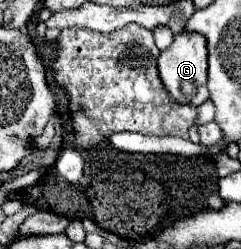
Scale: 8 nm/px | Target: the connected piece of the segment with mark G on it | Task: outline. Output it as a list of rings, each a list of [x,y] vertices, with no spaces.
[[[179,33],[169,49],[161,51],[159,59],[159,77],[163,81],[165,91],[169,97],[179,105],[193,105],[199,107],[209,99],[207,91],[207,47],[199,33]]]

